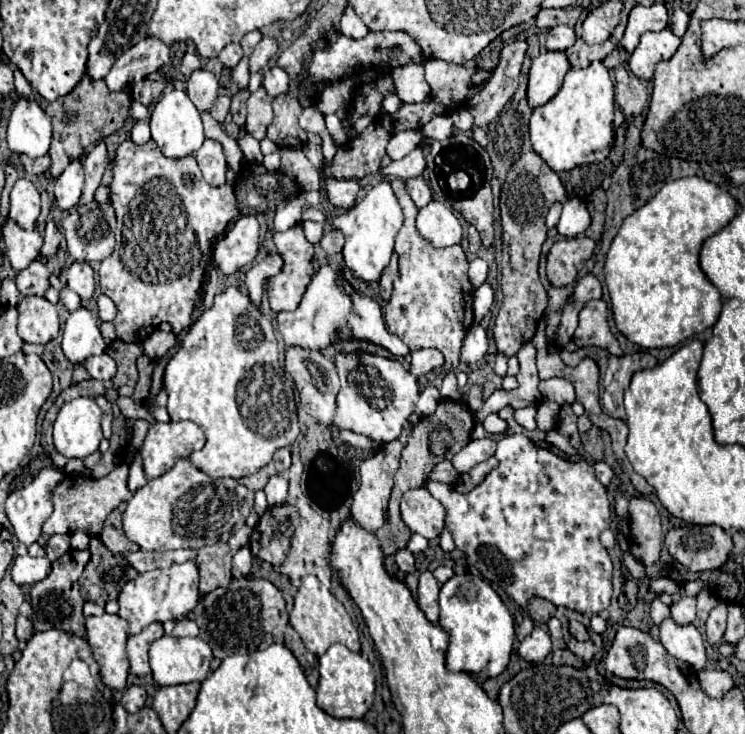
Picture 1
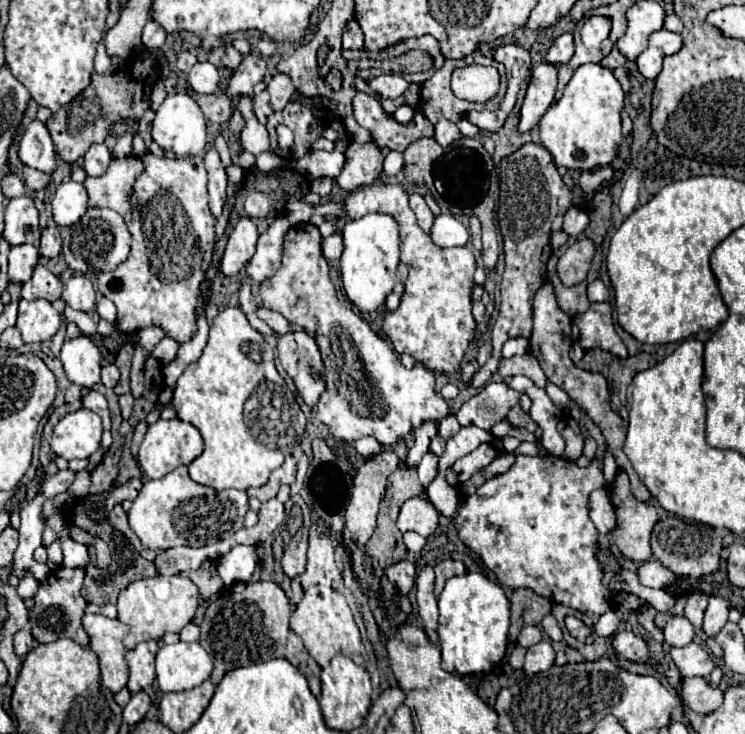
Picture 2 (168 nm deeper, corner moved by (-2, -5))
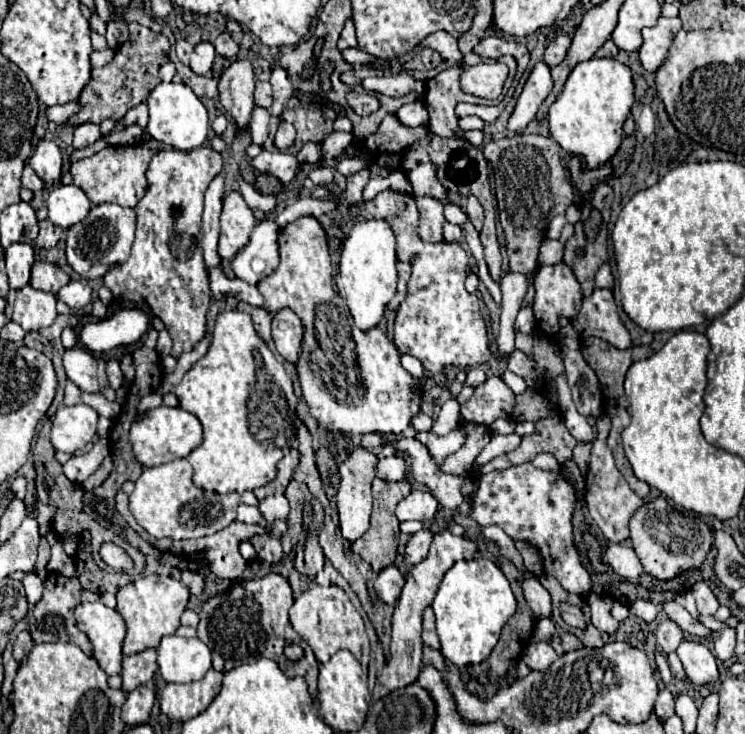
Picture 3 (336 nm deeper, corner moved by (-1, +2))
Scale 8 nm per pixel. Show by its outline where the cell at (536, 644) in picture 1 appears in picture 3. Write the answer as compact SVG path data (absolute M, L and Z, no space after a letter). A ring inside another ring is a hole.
M535 642L535 644L529 644L523 652L523 662L531 668L531 670L539 670L539 672L545 672L557 658L559 654L551 648L549 642Z

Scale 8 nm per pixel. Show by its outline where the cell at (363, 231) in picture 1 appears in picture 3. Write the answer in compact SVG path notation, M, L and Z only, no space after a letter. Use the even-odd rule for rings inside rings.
M359 220L343 240L341 264L335 277L338 290L347 302L353 322L359 330L369 332L375 328L383 314L387 302L397 290L397 256L395 256L395 236L385 220Z

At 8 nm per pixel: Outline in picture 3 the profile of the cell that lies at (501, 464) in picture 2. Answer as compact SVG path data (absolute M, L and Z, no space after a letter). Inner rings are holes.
M561 416L557 418L541 418L535 422L535 432L533 434L527 434L521 438L521 444L513 450L513 452L507 452L505 458L517 466L517 464L523 464L523 462L531 462L535 458L537 452L551 452L559 462L565 462L567 458L571 458L571 450L575 446L575 438L571 434L567 434L567 426L565 426L565 420Z

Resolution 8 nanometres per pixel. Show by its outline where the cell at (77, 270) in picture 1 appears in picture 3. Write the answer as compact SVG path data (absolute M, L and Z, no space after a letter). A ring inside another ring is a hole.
M71 280L69 284L65 284L65 286L57 292L57 298L63 300L69 308L79 310L79 308L91 304L91 288L87 286L87 282Z

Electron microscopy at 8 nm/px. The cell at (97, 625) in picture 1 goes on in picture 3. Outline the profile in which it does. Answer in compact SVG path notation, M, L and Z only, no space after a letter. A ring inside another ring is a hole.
M81 602L75 608L77 626L93 644L93 658L107 676L121 672L121 644L125 638L125 622L121 614L103 602Z

